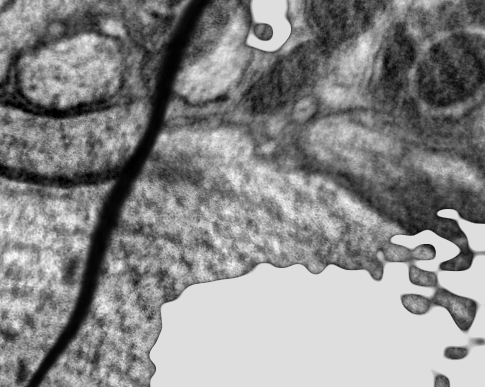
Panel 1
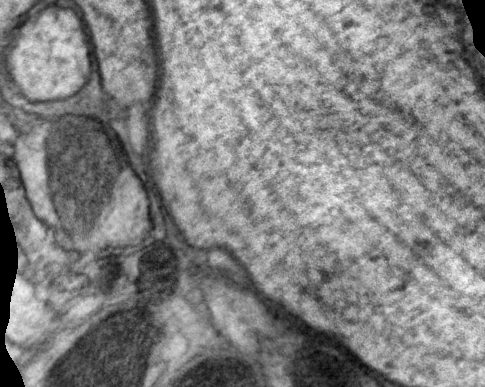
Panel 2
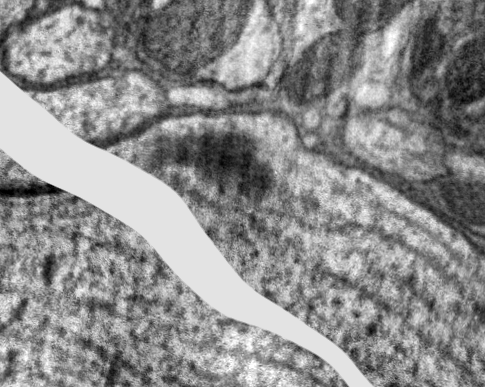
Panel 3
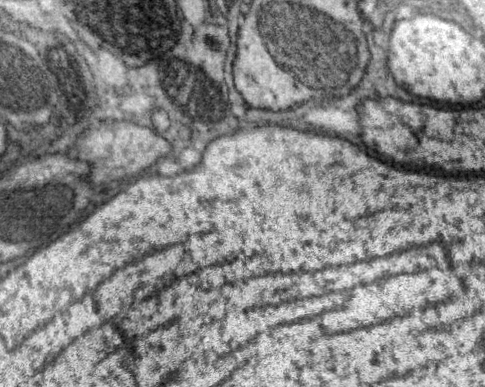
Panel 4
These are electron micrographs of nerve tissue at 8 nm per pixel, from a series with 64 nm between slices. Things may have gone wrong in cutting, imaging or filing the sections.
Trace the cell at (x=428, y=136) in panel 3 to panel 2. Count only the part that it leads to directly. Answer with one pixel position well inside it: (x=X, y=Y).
(x=237, y=312)

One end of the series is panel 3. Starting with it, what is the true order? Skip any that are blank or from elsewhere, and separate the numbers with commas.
3, 1, 4, 2

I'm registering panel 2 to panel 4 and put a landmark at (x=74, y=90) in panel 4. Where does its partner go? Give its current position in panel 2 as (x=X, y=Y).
(x=205, y=377)

